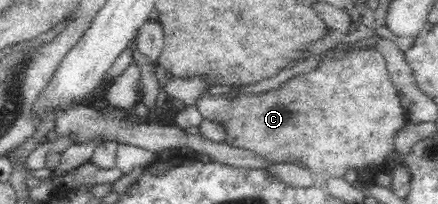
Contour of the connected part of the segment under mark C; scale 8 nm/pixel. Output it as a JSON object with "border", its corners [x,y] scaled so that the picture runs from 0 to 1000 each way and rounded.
{"border":[[[817,230],[817,250],[788,255],[767,275],[749,255],[726,338],[685,358],[644,407],[635,436],[582,466],[543,461],[527,485],[523,461],[489,471],[466,461],[447,505],[457,559],[484,593],[514,598],[521,716],[582,740],[605,789],[626,804],[662,799],[705,819],[735,868],[758,887],[765,868],[785,873],[795,838],[847,828],[868,848],[881,828],[881,770],[900,735],[900,652],[929,603],[909,446],[890,392],[874,270],[856,235]]]}

